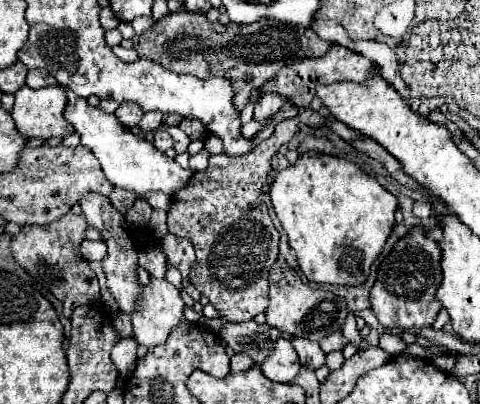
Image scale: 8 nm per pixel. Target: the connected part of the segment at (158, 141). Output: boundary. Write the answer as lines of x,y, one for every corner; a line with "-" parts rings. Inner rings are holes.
159,130
159,132
155,132
155,140
153,140
153,144
155,144
157,150
165,152
165,150
173,148
173,138
171,138
171,134
169,134
167,130

